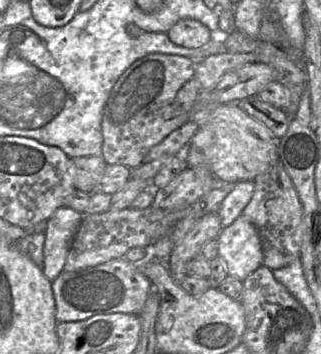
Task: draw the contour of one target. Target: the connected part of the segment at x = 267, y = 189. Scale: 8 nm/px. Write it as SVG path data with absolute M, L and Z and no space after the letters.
M280 160L256 176L253 181L252 198L241 215L257 229L263 252L263 265L271 270L279 269L287 266L296 257L300 257L303 233L301 202Z

